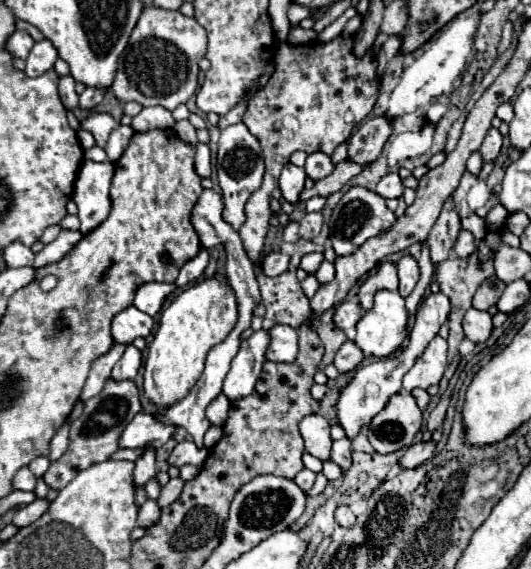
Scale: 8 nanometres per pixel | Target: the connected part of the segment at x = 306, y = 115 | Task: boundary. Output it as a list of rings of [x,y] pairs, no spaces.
[[[342,34],[330,42],[314,42],[314,44],[288,44],[288,42],[284,42],[284,44],[280,44],[278,52],[274,56],[274,72],[272,72],[268,84],[248,102],[242,122],[258,138],[258,142],[264,150],[264,162],[266,162],[264,182],[248,198],[246,222],[238,230],[240,238],[244,242],[244,250],[248,252],[250,260],[254,260],[254,262],[262,254],[264,238],[268,232],[268,220],[272,216],[272,210],[270,210],[272,190],[278,186],[280,172],[282,172],[284,164],[288,164],[292,152],[304,150],[306,154],[324,152],[324,154],[332,156],[334,150],[350,138],[354,126],[358,126],[372,112],[372,108],[378,100],[378,94],[380,94],[380,80],[376,78],[378,62],[374,58],[372,48],[366,52],[366,58],[354,58],[354,54],[350,54],[350,46],[354,46],[352,36],[342,36]]]

